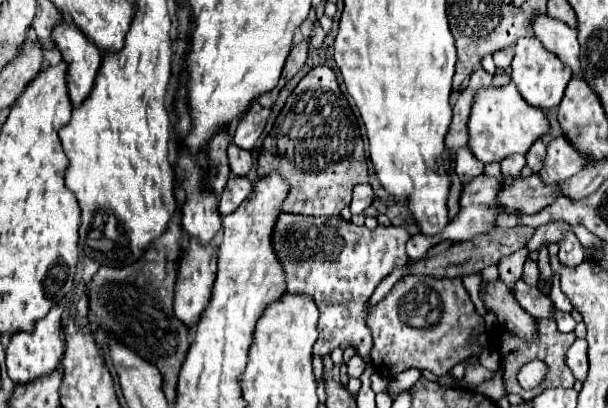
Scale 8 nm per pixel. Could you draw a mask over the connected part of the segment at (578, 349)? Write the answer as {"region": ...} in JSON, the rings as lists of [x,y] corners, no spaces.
{"region":[[[575,340],[573,346],[567,350],[565,354],[565,364],[571,368],[573,376],[577,380],[585,380],[587,378],[587,342],[585,340]]]}

